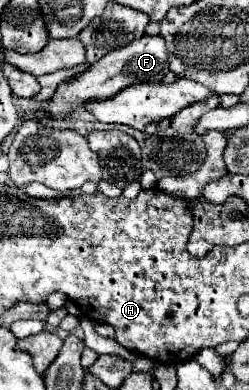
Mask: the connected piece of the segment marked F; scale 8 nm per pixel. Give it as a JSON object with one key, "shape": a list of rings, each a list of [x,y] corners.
{"shape":[[[145,35],[145,37],[129,43],[123,49],[111,51],[109,55],[105,55],[103,59],[93,63],[89,71],[73,77],[69,81],[63,81],[55,91],[55,97],[51,101],[47,101],[47,105],[49,105],[51,113],[63,117],[69,113],[69,109],[83,107],[87,101],[93,101],[93,99],[109,99],[109,97],[117,95],[117,91],[121,91],[133,83],[159,83],[159,81],[163,81],[163,77],[167,73],[169,73],[169,59],[167,59],[165,39],[161,39],[159,35],[157,37]]]}

